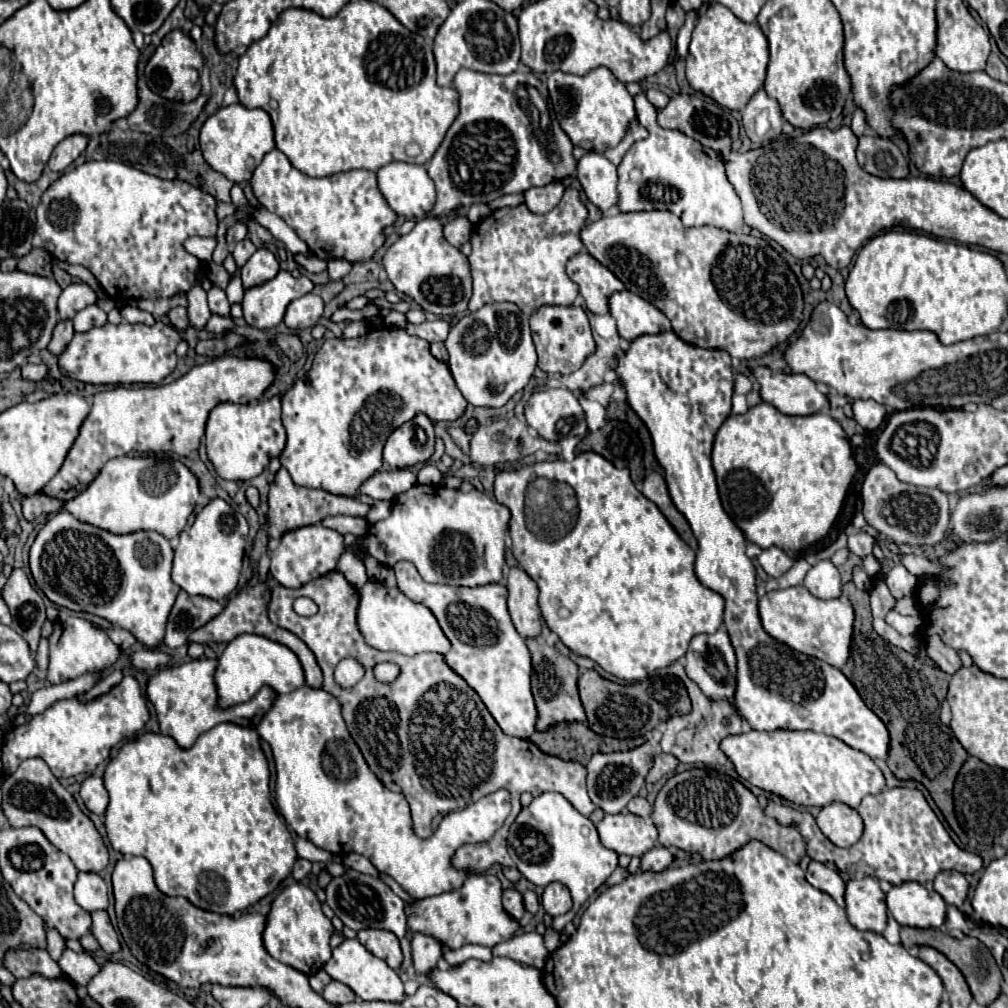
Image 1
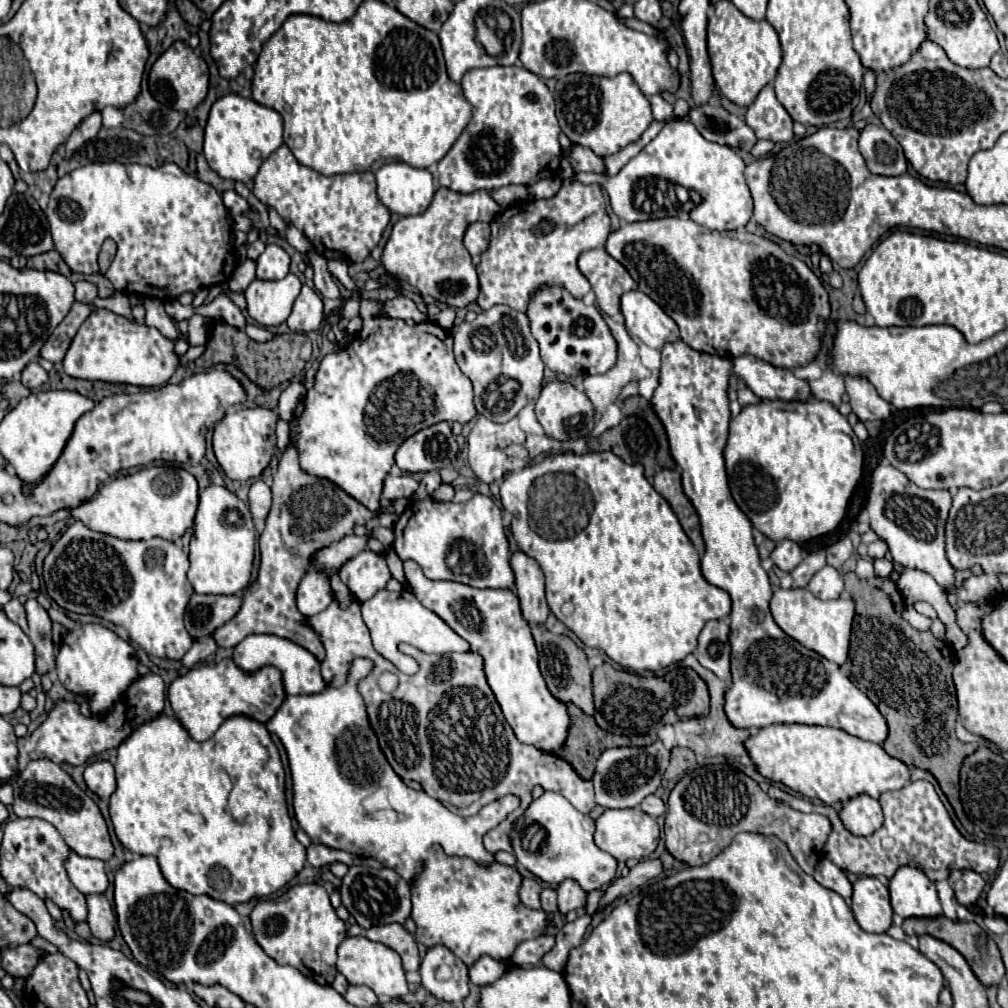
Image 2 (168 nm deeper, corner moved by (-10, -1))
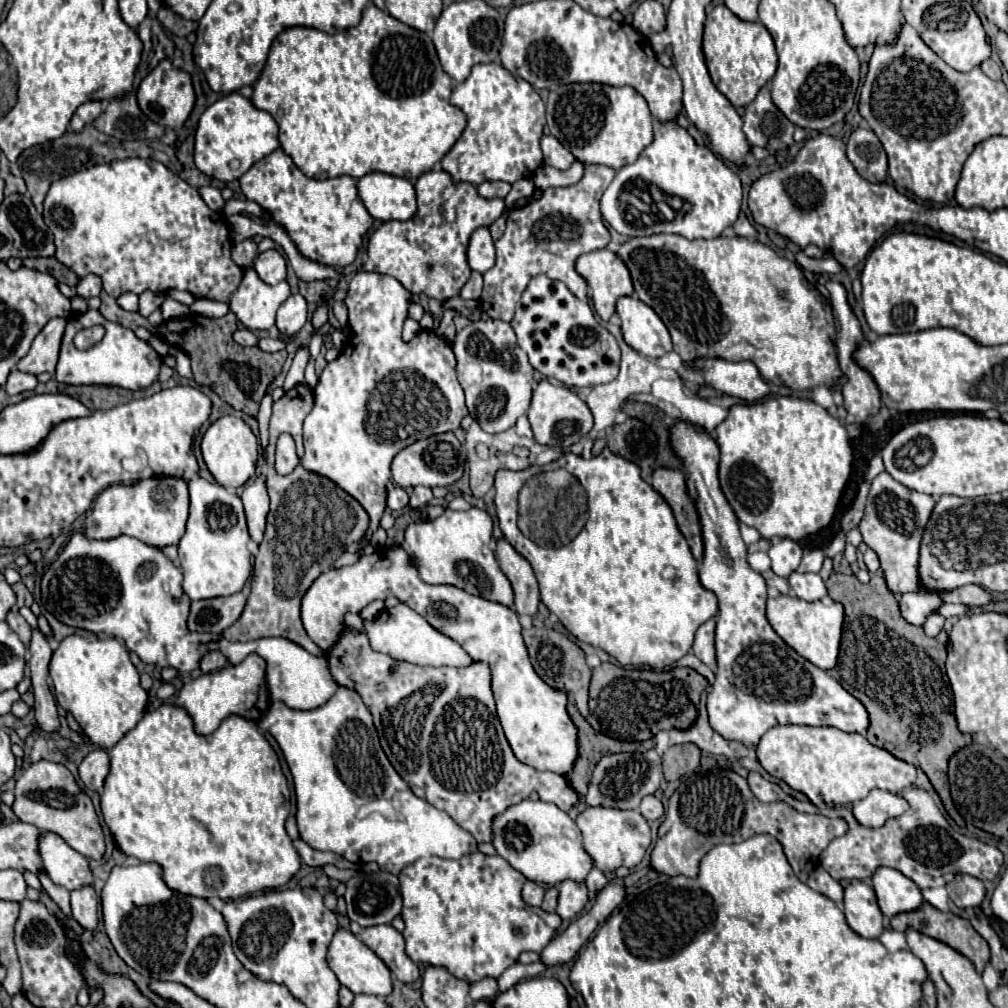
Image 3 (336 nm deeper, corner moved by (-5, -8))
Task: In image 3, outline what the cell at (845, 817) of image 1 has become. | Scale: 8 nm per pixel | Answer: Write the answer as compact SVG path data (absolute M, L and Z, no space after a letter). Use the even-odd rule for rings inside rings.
M871 790L867 798L853 804L853 816L867 828L881 828L889 818L901 816L907 808L901 796L885 790Z

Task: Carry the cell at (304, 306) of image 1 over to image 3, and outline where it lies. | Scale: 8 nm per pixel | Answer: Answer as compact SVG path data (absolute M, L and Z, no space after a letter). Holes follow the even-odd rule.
M293 294L289 296L281 308L277 310L277 328L283 336L293 336L295 332L299 332L305 322L307 322L307 302L301 294Z

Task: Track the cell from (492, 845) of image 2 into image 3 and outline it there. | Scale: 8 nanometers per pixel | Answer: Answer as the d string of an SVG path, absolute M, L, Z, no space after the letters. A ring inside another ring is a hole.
M349 626L343 628L335 646L327 652L327 664L333 680L339 686L355 690L369 712L379 734L379 742L389 762L397 774L409 786L425 786L425 800L441 810L445 810L459 826L465 826L471 832L477 832L477 842L491 842L493 836L493 818L505 812L509 806L519 804L529 798L531 792L537 792L543 802L553 802L561 810L569 812L579 802L579 794L571 784L555 772L539 772L529 764L523 764L515 758L503 728L499 724L493 694L489 690L489 666L483 662L473 662L471 666L419 666L411 662L393 660L387 654L371 650L365 632L357 632Z

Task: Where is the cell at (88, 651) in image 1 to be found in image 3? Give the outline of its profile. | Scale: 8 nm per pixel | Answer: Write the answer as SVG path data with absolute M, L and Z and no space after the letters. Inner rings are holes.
M71 634L71 636L63 638L59 648L53 652L49 672L51 672L51 678L53 678L57 704L63 710L71 712L75 716L75 720L83 726L89 740L103 750L111 750L125 736L125 732L135 728L135 724L147 712L147 692L139 684L139 672L131 664L125 646L115 638L87 640L79 634Z

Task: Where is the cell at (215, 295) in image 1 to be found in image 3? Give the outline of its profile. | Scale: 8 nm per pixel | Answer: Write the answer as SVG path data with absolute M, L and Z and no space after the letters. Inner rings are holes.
M237 328L233 334L233 340L241 346L255 346L257 344L257 336L247 328Z

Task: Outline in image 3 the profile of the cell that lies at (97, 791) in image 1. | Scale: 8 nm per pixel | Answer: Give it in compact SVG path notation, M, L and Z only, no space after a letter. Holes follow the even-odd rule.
M95 750L87 754L79 764L79 778L93 792L101 792L107 774L109 774L109 756L105 750Z

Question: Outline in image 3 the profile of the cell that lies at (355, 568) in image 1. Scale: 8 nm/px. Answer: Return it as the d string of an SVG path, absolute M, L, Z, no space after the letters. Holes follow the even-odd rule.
M381 548L373 556L361 554L361 558L351 566L323 572L301 600L301 620L309 638L327 652L337 642L345 626L345 612L361 612L373 600L385 600L389 596L397 596L441 634L459 642L475 662L485 662L491 668L497 716L513 754L521 762L537 770L549 770L563 776L571 770L577 758L577 728L565 710L567 696L547 686L535 674L515 610L499 602L473 596L455 586L425 584L419 578L417 568L411 566L405 548Z

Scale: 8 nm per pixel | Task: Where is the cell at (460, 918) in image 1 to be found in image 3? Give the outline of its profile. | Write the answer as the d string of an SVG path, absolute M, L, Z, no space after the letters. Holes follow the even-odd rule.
M481 852L463 856L459 860L445 860L439 856L419 858L415 864L409 864L401 870L401 896L403 896L403 912L405 920L405 952L413 962L433 964L447 968L455 978L475 982L485 976L499 978L511 964L517 962L517 956L523 950L541 952L555 930L561 924L557 914L547 914L543 910L535 910L521 900L521 888L525 884L525 876L517 872L507 860L501 856L485 856Z

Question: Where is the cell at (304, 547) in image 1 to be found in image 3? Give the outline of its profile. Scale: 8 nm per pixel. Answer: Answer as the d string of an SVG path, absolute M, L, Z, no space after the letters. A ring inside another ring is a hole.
M357 272L353 276L345 306L349 310L349 326L355 330L355 346L347 344L339 358L325 366L313 390L313 408L303 424L305 456L301 458L301 466L335 480L339 488L363 504L371 518L357 552L363 552L371 534L379 528L387 498L385 486L391 478L389 466L395 454L415 440L457 430L467 416L465 398L455 376L455 356L451 346L435 332L425 330L413 340L403 342L401 330L407 318L409 300L411 294L393 276L377 272ZM421 378L423 430L401 430L415 428L413 422L421 416L417 400Z

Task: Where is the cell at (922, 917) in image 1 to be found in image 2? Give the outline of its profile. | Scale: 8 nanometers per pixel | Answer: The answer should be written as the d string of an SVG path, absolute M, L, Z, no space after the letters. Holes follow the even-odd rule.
M900 867L888 881L892 911L902 919L908 917L938 917L942 905L934 883L916 867Z

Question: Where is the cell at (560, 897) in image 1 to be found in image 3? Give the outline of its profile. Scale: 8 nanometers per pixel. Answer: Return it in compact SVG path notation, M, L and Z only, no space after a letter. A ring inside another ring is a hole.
M563 880L559 884L559 904L557 904L557 914L563 920L573 920L577 918L585 904L589 902L587 898L587 886L583 882L573 882L573 880Z

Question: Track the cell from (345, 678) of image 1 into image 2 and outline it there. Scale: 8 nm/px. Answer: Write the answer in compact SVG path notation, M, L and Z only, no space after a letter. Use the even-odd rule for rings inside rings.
M356 659L346 685L328 687L316 695L288 695L266 723L268 731L280 737L288 753L298 825L306 831L312 843L344 849L360 857L374 857L384 867L400 873L408 883L412 883L424 853L432 845L440 845L448 855L472 857L482 865L490 865L494 857L484 849L482 837L518 807L518 797L506 795L472 817L460 817L424 791L404 785L386 761L368 721L364 699L356 689L360 677L366 677L370 671L372 661ZM378 787L388 789L388 801L392 803L398 821L372 825L372 813L362 807L362 799L372 795Z

